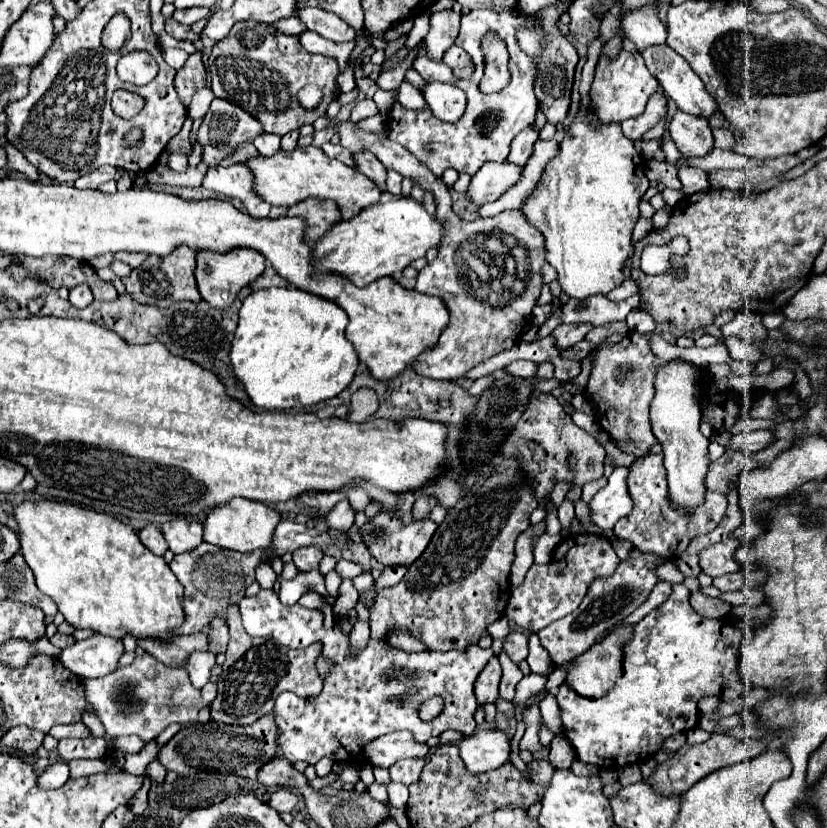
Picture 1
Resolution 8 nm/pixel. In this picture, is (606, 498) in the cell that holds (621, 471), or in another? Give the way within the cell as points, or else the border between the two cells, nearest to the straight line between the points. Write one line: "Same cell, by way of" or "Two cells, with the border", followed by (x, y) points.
Same cell, by way of (615, 485)

